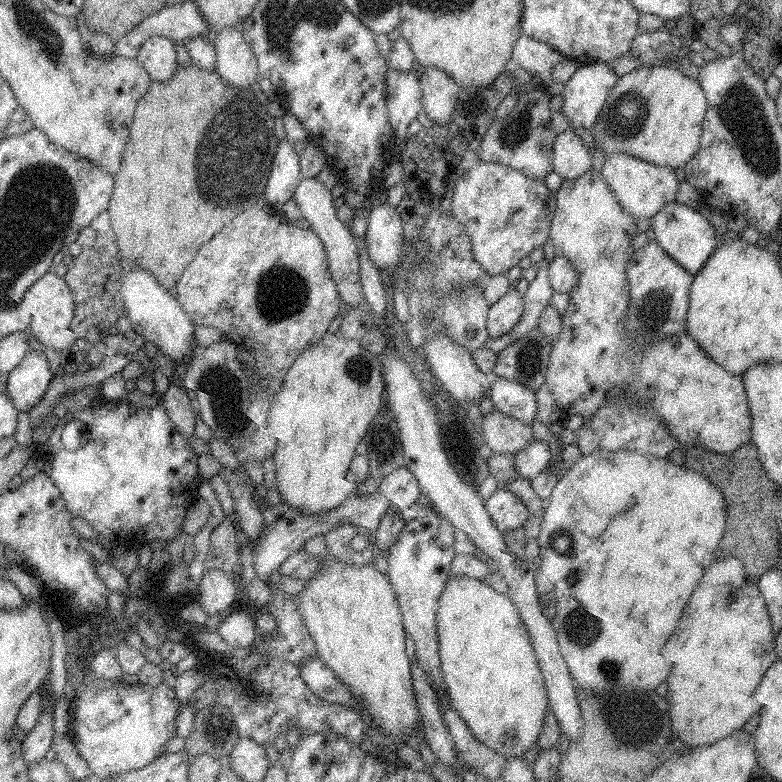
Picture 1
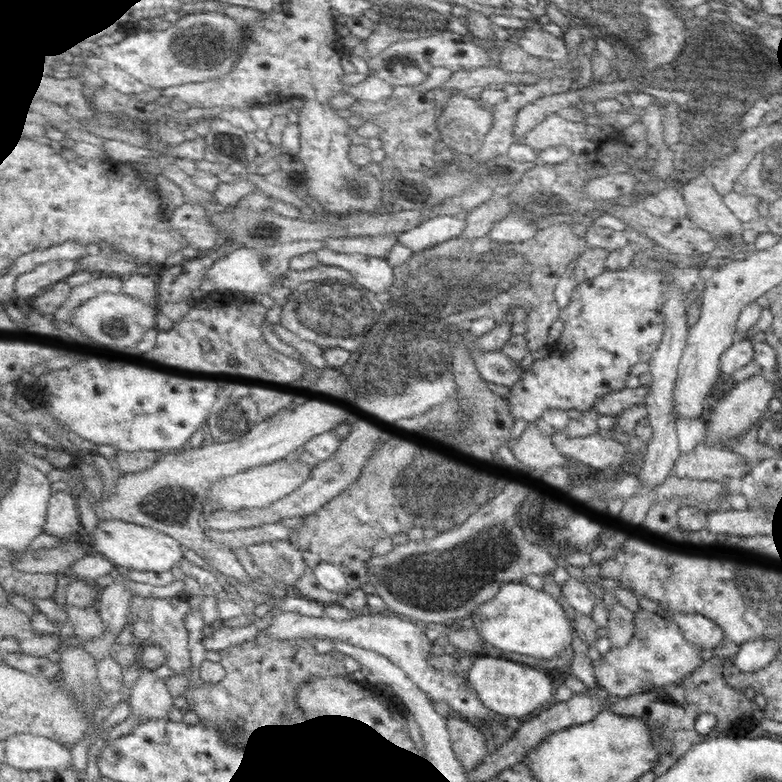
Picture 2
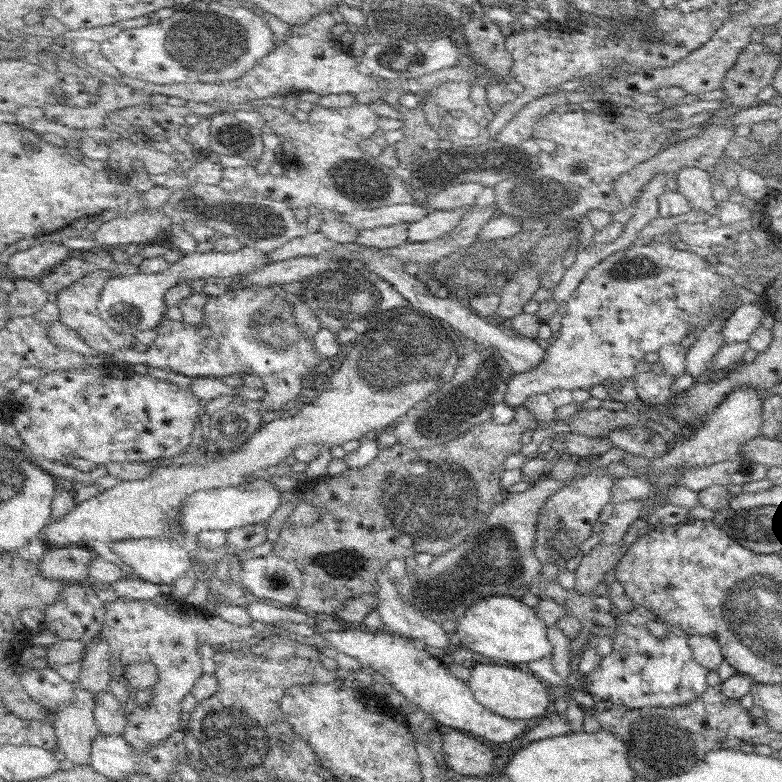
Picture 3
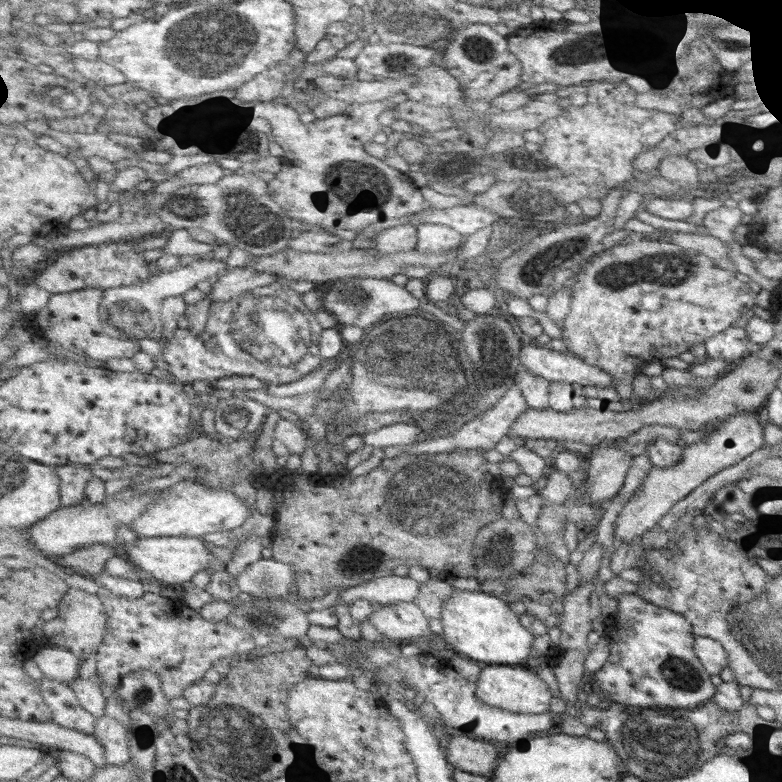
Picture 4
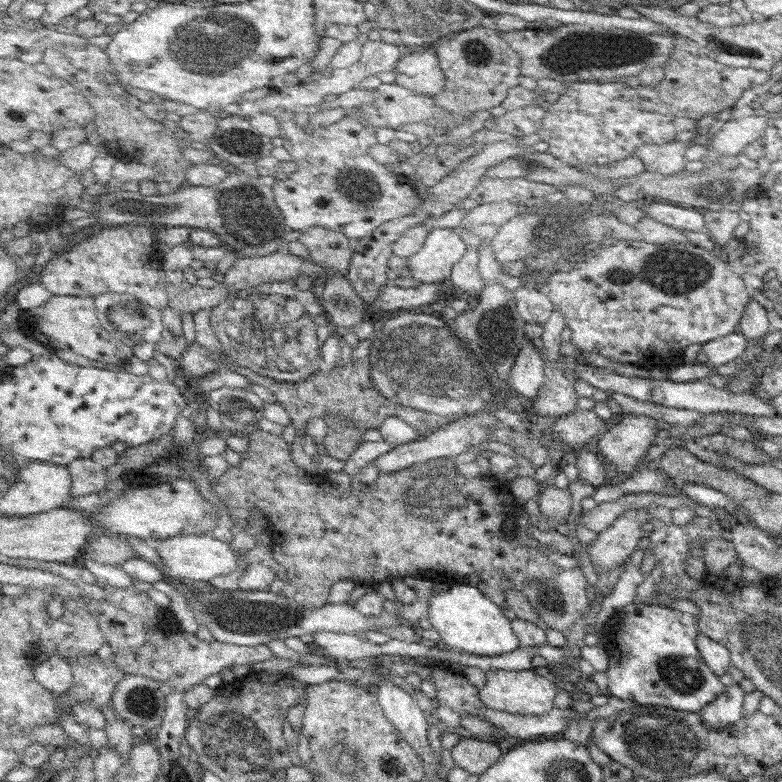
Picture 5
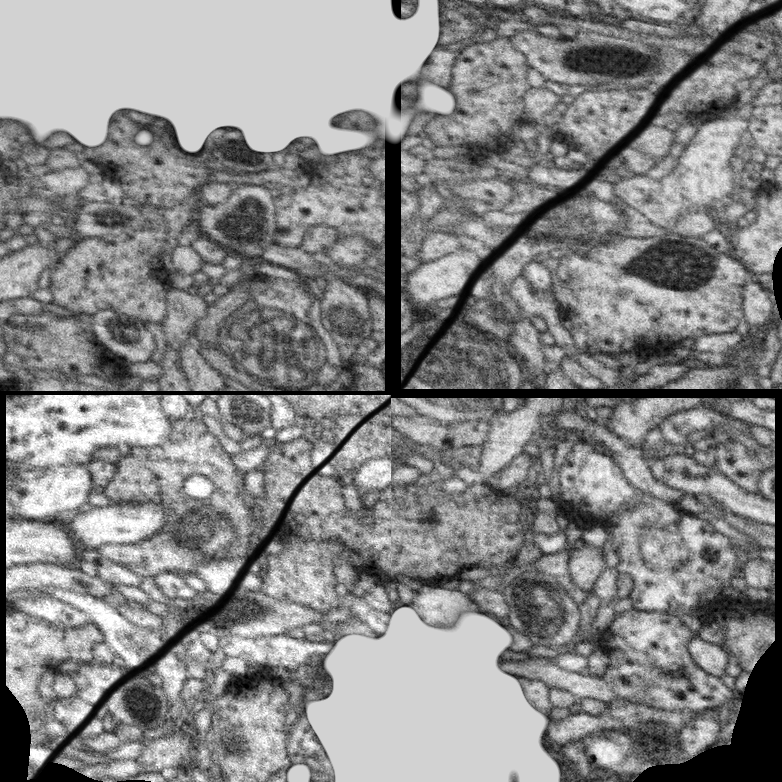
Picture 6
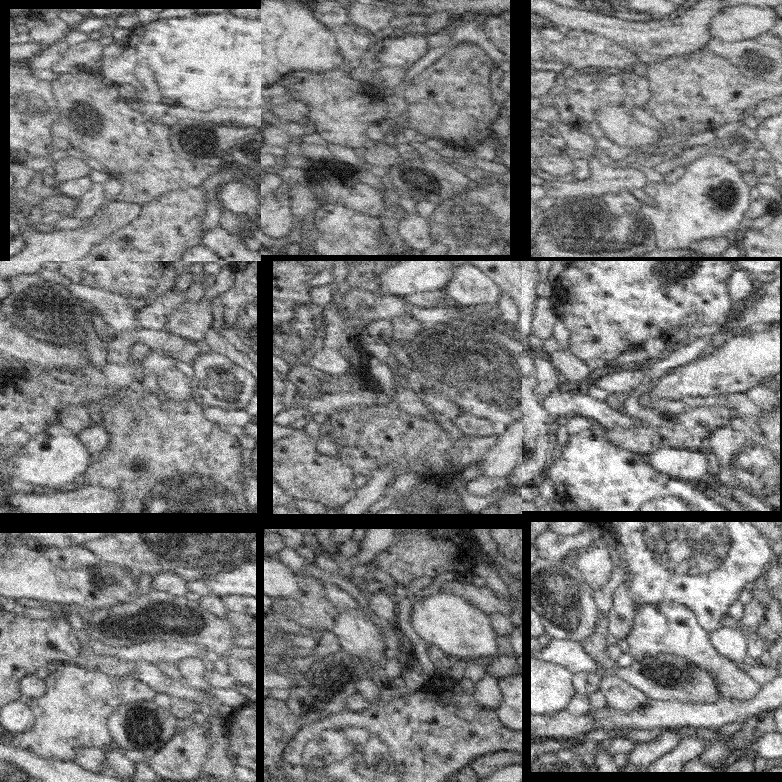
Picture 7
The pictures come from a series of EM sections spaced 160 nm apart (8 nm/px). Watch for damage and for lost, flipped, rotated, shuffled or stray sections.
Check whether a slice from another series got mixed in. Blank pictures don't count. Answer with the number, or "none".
1

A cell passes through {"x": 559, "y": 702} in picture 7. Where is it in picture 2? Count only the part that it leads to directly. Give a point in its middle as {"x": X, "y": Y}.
{"x": 510, "y": 689}

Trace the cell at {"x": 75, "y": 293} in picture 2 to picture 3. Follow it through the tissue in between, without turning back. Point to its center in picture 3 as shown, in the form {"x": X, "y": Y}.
{"x": 80, "y": 305}

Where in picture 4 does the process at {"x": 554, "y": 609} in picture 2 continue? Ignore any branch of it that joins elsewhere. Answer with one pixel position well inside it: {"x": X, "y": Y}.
{"x": 477, "y": 624}

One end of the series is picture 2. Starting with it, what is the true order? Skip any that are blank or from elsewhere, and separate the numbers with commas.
2, 3, 4, 5, 6, 7

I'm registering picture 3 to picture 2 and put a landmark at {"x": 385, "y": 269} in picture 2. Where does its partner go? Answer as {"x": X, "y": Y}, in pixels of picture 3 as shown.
{"x": 389, "y": 255}

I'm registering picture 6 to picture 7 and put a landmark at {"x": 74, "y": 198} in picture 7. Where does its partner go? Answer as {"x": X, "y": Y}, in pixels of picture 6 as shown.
{"x": 61, "y": 200}

